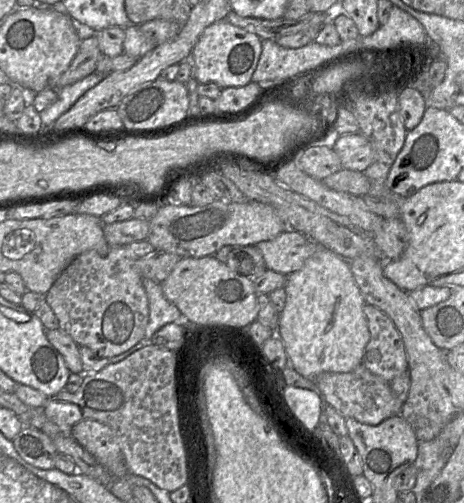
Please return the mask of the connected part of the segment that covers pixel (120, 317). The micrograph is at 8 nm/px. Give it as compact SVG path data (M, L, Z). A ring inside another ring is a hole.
M110 247L105 256L93 250L76 256L60 273L45 296L45 301L59 321L59 329L79 346L86 346L105 358L117 356L142 341L149 321L149 306L142 278L137 272L137 259L127 255L124 247Z

